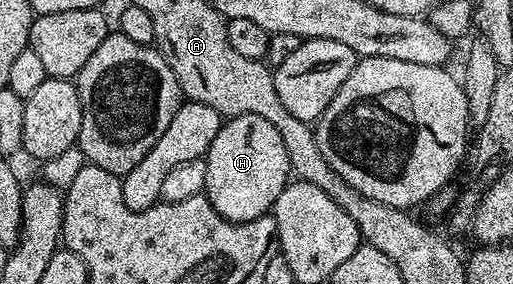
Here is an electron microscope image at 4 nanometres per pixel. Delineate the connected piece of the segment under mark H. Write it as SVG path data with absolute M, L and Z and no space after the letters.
M240 115L223 123L216 139L212 139L212 147L208 147L205 165L204 195L226 221L251 221L267 216L292 177L290 156L280 131L268 119L260 119L260 115Z

